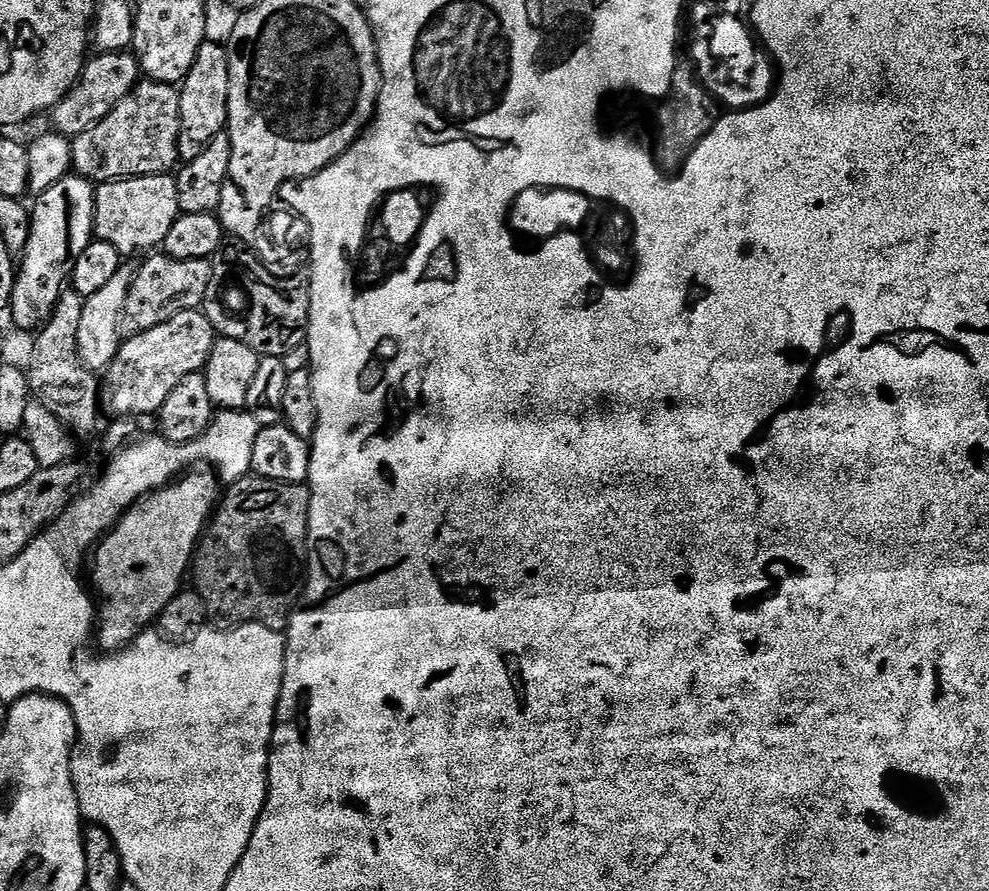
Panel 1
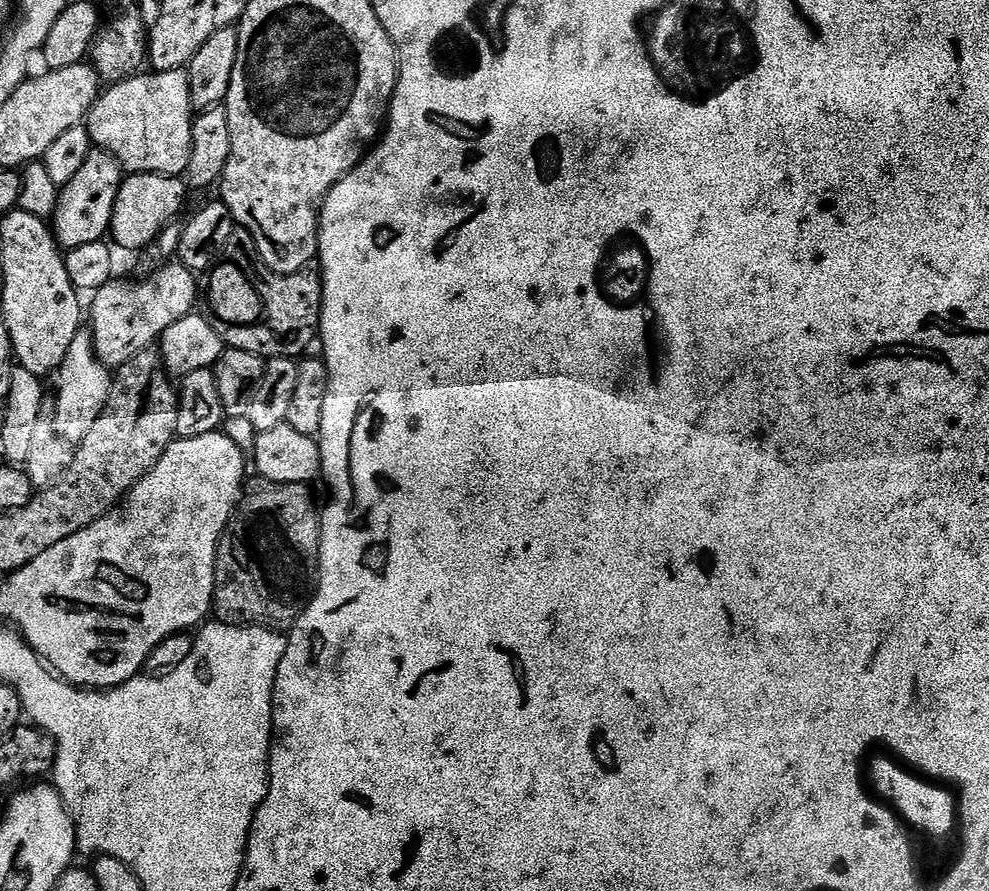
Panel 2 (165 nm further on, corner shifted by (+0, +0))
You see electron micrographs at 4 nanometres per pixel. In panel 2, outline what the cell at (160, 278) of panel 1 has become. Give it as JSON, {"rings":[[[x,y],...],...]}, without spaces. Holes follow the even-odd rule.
{"rings":[[[164,262],[144,281],[113,278],[91,297],[92,341],[96,358],[110,370],[121,368],[142,350],[153,347],[178,318],[193,315],[196,304],[197,273],[179,262]]]}

